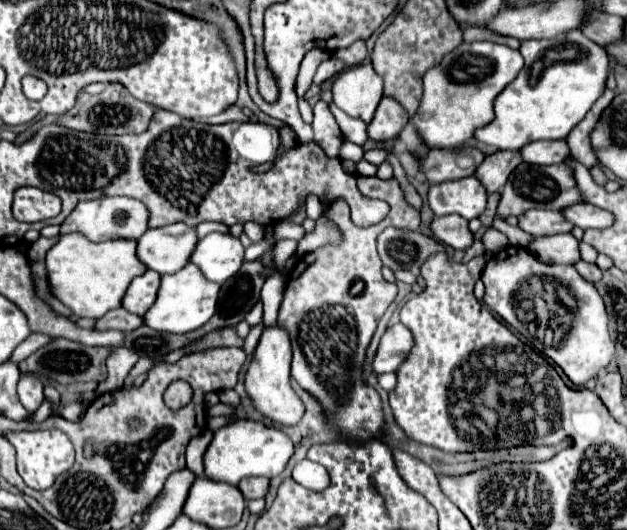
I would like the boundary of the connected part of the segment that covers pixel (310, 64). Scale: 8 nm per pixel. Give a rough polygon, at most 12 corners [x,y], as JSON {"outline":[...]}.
{"outline":[[314,47],[301,61],[296,94],[310,88],[318,64],[331,56]]}

